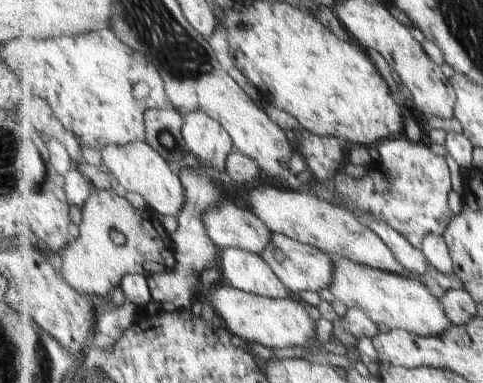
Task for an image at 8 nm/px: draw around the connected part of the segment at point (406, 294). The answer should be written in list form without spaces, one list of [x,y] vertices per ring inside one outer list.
[[[334,257],[334,278],[330,284],[329,291],[333,293],[335,298],[342,302],[348,310],[362,310],[375,323],[384,324],[389,329],[402,329],[406,332],[416,334],[416,336],[440,336],[444,334],[448,328],[454,326],[454,322],[448,318],[448,314],[442,308],[441,298],[436,298],[434,294],[427,288],[422,280],[418,278],[408,278],[400,274],[386,272],[380,269],[372,268],[357,262],[352,262],[346,257]]]

